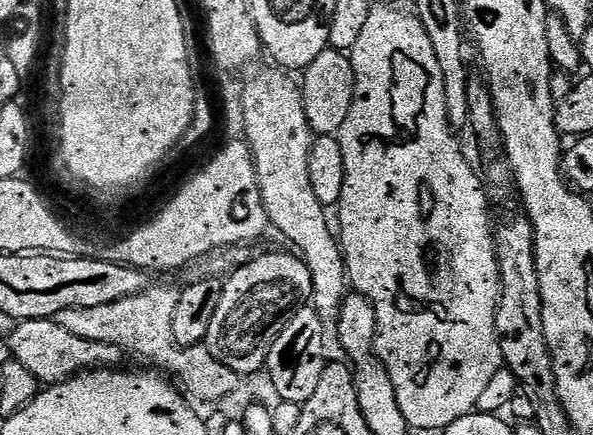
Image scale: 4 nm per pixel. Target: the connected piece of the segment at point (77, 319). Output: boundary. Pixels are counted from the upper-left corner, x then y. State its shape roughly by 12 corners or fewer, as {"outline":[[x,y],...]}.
{"outline":[[150,284],[56,321],[82,340],[157,364],[200,401],[240,375],[204,344],[172,336],[179,287]]}

